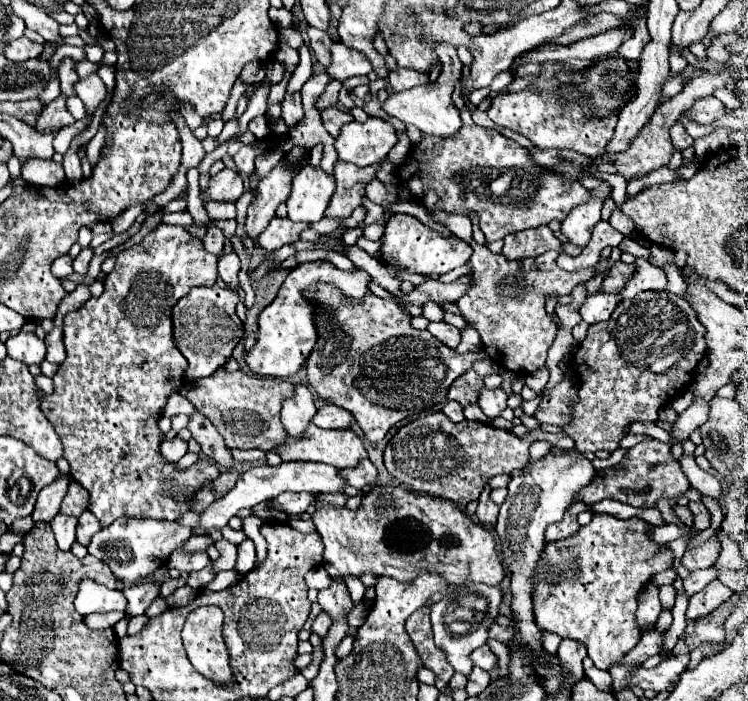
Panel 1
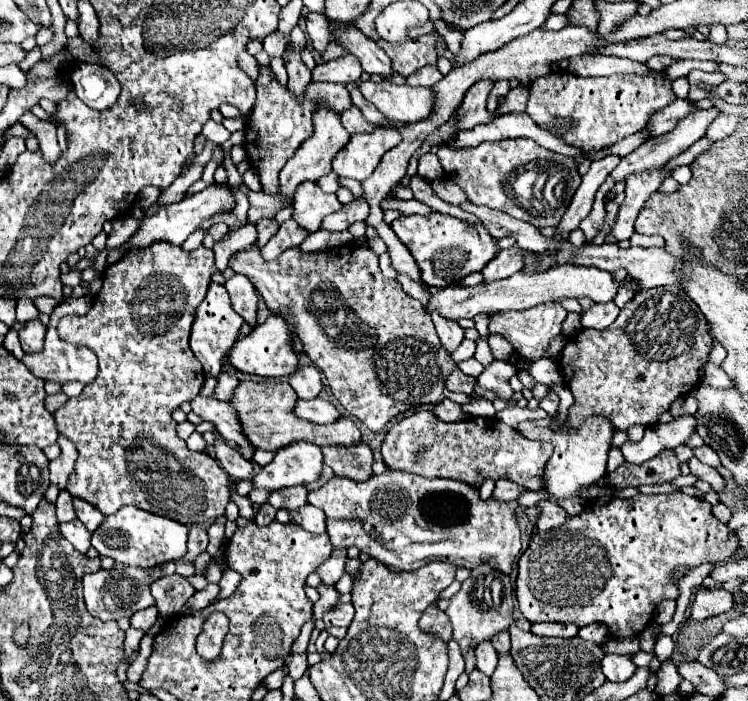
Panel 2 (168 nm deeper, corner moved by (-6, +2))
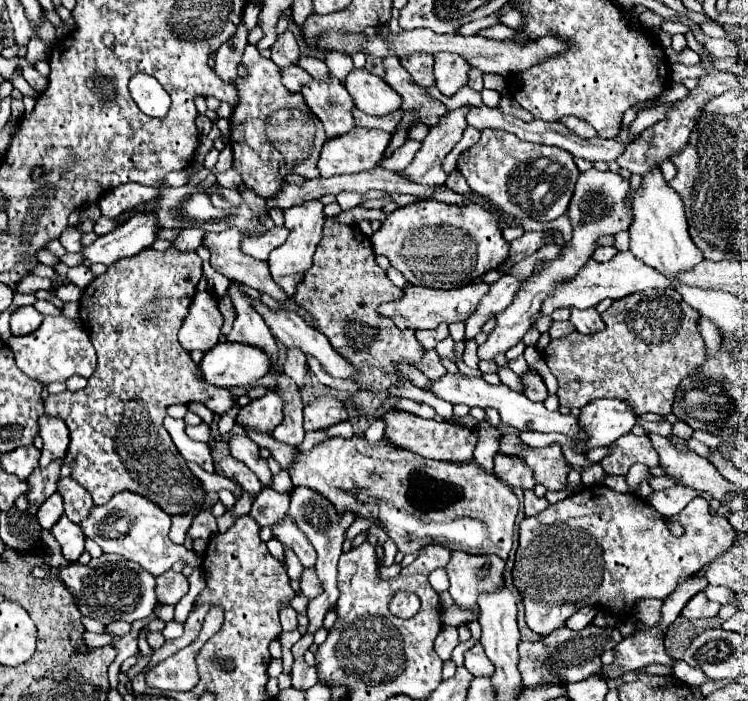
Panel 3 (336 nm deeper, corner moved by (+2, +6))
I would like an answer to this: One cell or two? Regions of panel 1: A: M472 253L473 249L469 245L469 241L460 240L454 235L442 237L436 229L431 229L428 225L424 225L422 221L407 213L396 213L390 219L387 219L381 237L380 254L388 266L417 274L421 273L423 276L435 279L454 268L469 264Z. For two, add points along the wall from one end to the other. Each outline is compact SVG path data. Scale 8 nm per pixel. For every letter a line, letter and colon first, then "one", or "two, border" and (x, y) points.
A: one

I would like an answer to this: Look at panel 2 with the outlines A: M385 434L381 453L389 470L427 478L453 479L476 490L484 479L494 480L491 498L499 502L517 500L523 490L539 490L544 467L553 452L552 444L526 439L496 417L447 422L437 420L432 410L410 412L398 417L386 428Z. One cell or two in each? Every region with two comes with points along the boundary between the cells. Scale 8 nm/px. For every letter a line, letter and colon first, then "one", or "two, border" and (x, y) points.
A: two, border (495, 481), (500, 477), (506, 477), (525, 489)

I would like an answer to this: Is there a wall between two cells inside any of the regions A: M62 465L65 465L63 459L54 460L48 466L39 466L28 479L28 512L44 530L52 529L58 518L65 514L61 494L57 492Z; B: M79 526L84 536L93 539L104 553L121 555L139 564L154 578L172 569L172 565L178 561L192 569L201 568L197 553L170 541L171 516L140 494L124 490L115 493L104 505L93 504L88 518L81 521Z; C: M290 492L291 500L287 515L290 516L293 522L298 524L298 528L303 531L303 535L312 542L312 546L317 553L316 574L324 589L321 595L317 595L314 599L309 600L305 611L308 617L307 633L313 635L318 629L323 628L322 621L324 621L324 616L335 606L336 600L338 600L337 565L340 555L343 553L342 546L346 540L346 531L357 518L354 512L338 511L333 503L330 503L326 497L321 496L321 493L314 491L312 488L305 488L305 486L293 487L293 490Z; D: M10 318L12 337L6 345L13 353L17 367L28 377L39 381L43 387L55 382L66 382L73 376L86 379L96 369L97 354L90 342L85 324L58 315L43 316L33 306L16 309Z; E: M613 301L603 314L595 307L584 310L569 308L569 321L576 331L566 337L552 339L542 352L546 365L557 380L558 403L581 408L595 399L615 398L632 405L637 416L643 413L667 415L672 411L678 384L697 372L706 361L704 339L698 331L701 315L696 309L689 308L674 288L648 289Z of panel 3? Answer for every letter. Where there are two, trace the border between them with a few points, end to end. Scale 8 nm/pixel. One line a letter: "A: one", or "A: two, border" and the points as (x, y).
A: two, border (57, 492), (48, 496), (37, 507), (35, 517)
B: one
C: one
D: two, border (44, 316), (41, 323), (31, 332), (26, 335), (13, 336)
E: two, border (602, 314), (604, 327), (601, 331), (587, 334), (576, 330)

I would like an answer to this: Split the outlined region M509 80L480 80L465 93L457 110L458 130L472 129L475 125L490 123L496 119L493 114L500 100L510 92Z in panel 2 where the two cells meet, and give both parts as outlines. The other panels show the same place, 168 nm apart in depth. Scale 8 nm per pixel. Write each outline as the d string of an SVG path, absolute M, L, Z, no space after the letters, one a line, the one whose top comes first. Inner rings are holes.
M499 79L499 81L495 81L494 87L492 88L490 95L488 95L488 100L486 101L487 109L492 113L496 111L500 100L507 96L510 89L509 80Z
M480 80L468 89L459 110L457 110L458 130L472 129L475 125L490 123L496 119L497 116L486 107L488 95L494 84L493 80Z

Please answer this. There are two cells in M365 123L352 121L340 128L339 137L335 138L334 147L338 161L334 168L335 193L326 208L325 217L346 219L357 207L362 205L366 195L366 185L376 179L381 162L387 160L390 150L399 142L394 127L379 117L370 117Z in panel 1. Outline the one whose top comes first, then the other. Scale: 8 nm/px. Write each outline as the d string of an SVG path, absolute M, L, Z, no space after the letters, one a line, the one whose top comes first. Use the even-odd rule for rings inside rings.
M368 117L365 123L353 120L340 128L339 137L335 138L334 143L340 161L353 164L358 168L381 163L384 159L387 160L390 150L399 142L394 127L388 121L379 117Z
M338 160L333 170L335 193L332 195L329 207L326 208L325 217L337 220L350 217L351 212L362 205L362 199L366 195L366 185L376 179L380 164L358 168Z

